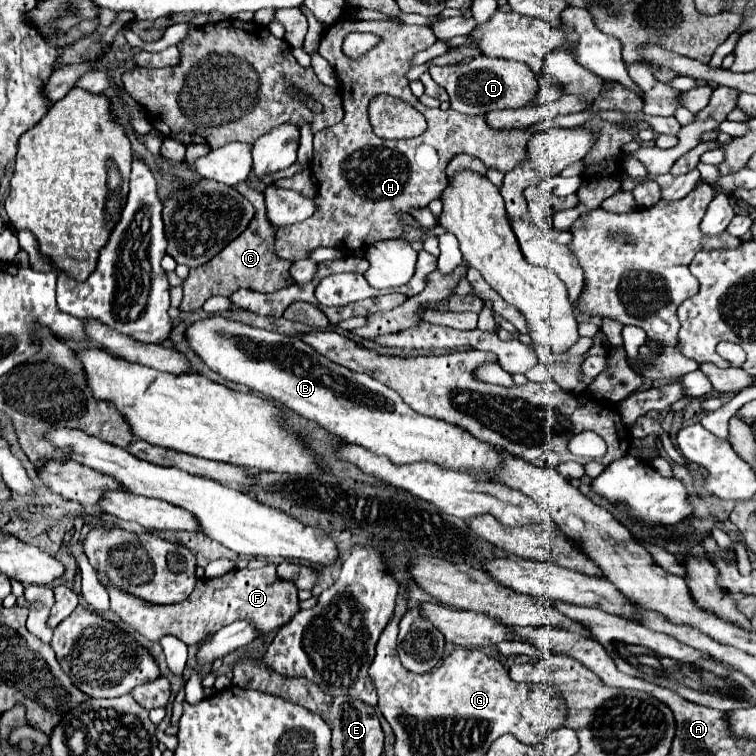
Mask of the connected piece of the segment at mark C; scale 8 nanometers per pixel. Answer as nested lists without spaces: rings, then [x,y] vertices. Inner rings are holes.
[[[241,181],[237,185],[237,191],[241,191],[253,203],[253,207],[257,209],[255,219],[251,221],[249,229],[245,229],[221,253],[217,253],[209,263],[205,263],[205,267],[197,267],[197,269],[189,271],[189,277],[183,281],[185,297],[183,297],[183,303],[181,303],[181,311],[197,311],[197,309],[203,307],[203,303],[209,297],[213,297],[213,295],[231,297],[231,293],[241,289],[241,287],[261,291],[261,293],[273,293],[273,291],[283,289],[283,287],[293,283],[293,279],[289,275],[291,263],[287,259],[281,259],[281,257],[275,255],[273,241],[275,241],[275,231],[277,229],[267,219],[263,193],[253,189],[249,185],[249,181]]]

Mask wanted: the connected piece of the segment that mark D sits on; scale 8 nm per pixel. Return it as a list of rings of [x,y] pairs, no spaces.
[[[485,55],[473,57],[469,63],[459,61],[455,65],[445,65],[445,67],[433,65],[429,69],[429,75],[449,93],[451,107],[467,115],[473,115],[473,111],[485,113],[489,109],[519,109],[525,107],[529,101],[533,101],[539,91],[537,77],[529,71],[529,67],[517,61],[495,59]]]

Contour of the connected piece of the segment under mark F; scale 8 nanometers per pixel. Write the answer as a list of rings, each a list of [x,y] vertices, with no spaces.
[[[267,565],[261,569],[235,569],[219,579],[199,579],[189,599],[173,605],[157,605],[157,603],[143,603],[143,599],[111,585],[103,571],[97,571],[101,585],[107,587],[111,597],[111,609],[131,627],[135,627],[141,635],[151,641],[159,641],[165,635],[173,635],[187,643],[195,645],[207,635],[219,631],[221,627],[237,621],[247,619],[257,625],[263,635],[269,631],[287,625],[295,613],[299,613],[299,599],[297,589],[289,581],[281,581],[275,573],[275,565]]]

